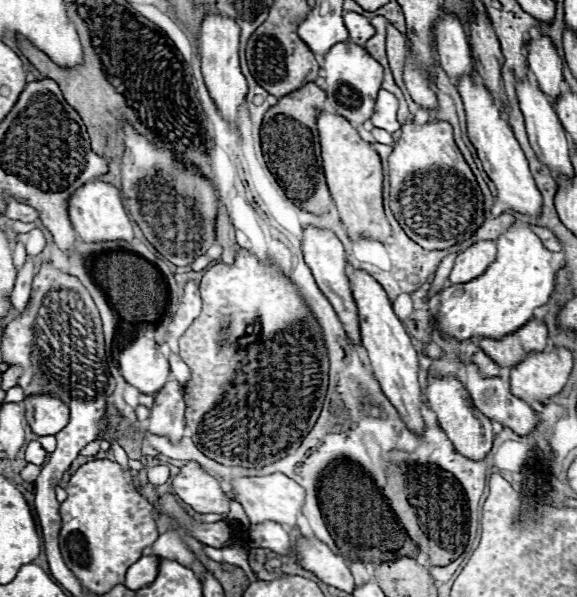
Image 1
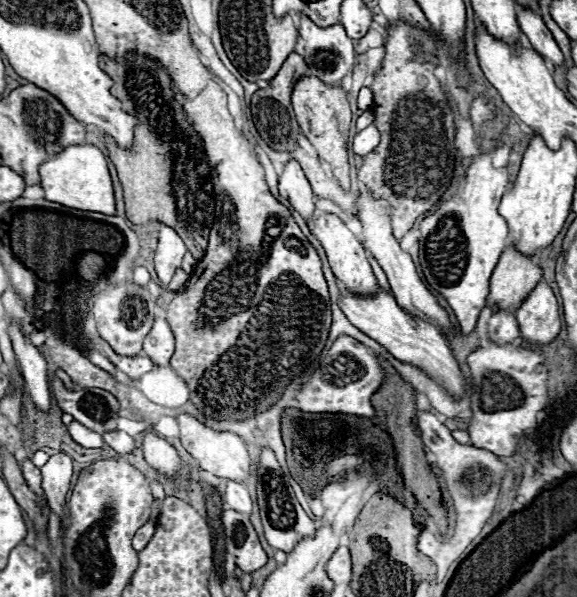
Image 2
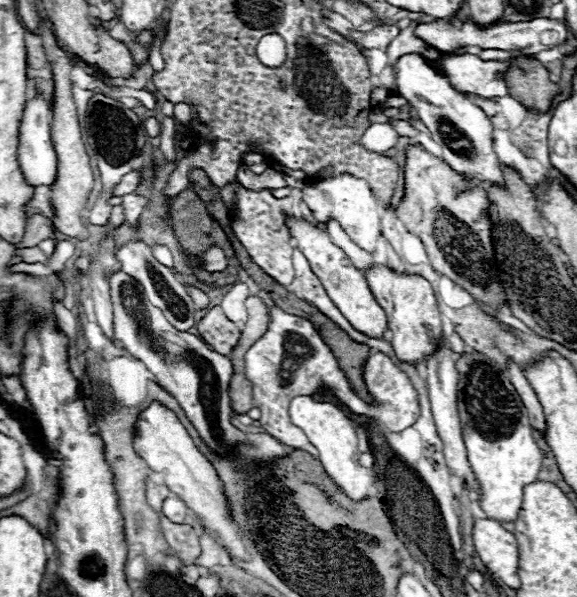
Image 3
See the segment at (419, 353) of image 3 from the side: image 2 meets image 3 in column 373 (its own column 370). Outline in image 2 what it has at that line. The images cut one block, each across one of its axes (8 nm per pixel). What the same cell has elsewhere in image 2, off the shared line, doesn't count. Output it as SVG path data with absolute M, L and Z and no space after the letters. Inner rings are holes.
M324 212L322 216L312 218L308 222L308 226L310 226L312 234L324 246L328 262L330 262L330 268L332 268L334 276L342 282L344 288L348 288L348 290L352 290L356 294L374 294L374 290L378 290L376 278L372 274L372 268L370 268L368 260L366 260L366 250L360 246L360 242L356 240L356 236L346 228L346 224L338 216Z

